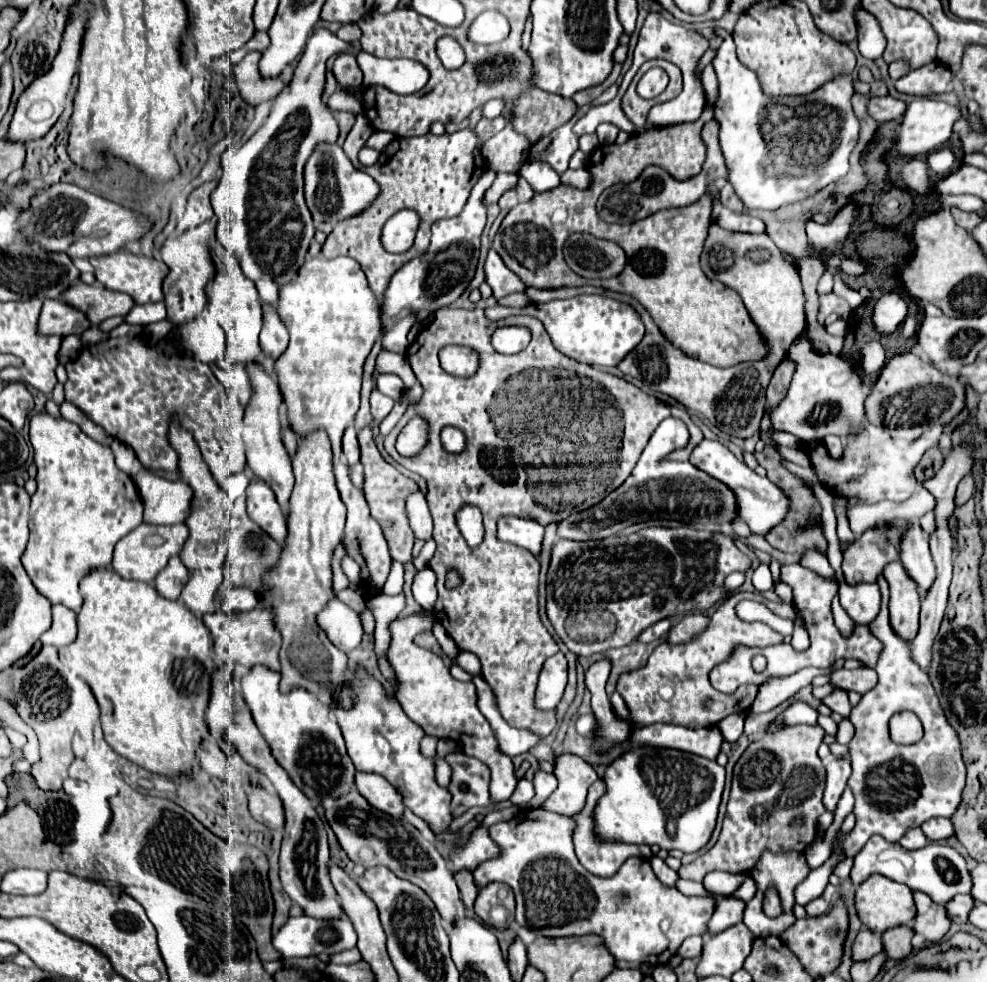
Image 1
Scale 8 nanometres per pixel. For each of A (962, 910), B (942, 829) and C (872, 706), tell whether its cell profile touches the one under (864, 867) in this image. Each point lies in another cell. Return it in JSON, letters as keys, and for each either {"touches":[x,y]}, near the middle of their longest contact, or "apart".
{"A":{"touches":[957,895]},"B":{"touches":[937,841]},"C":{"touches":[875,835]}}

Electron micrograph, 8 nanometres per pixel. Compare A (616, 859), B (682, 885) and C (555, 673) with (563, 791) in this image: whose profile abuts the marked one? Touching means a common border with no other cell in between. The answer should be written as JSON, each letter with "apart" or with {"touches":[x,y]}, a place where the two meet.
{"A":{"touches":[573,815]},"B":"apart","C":"apart"}

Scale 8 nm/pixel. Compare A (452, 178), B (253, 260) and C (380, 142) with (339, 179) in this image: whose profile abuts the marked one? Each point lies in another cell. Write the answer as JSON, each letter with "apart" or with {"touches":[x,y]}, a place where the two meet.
{"A":{"touches":[370,177]},"B":{"touches":[303,180]},"C":"apart"}

